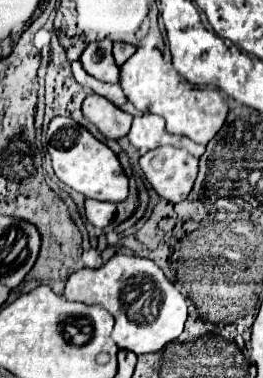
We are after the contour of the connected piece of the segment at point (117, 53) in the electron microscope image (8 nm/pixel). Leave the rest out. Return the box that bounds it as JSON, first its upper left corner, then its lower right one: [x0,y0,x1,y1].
[113,43,135,65]

